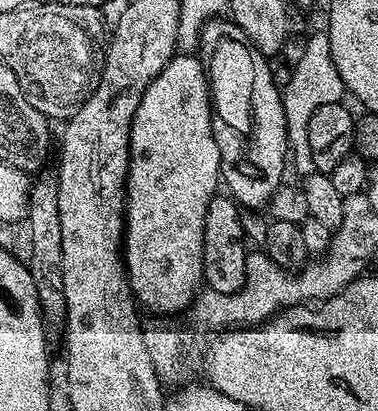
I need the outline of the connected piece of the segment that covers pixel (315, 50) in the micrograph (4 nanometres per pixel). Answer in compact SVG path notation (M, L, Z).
M320 30L309 40L303 41L302 58L291 65L292 73L288 85L282 89L284 97L284 113L286 114L286 134L289 145L306 146L310 142L310 118L318 106L330 106L341 103L346 96L342 78L338 74L338 66L334 66L334 58L330 54L330 38L327 31Z

